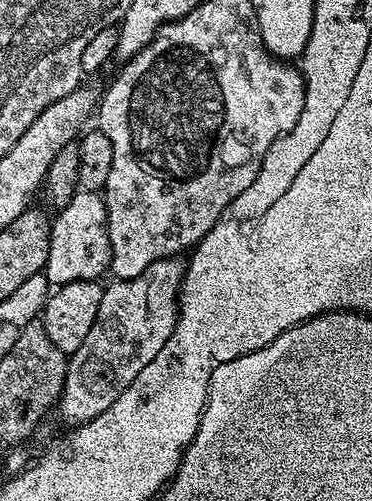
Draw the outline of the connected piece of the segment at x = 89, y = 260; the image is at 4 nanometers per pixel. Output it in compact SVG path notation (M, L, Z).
M79 191L62 209L57 210L50 227L48 259L45 274L47 281L54 287L74 287L79 283L98 281L101 273L110 268L110 236L106 226L106 203L98 191Z

